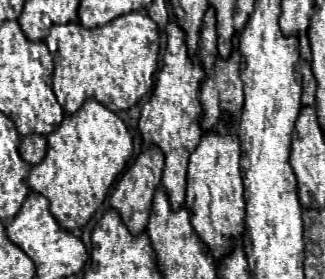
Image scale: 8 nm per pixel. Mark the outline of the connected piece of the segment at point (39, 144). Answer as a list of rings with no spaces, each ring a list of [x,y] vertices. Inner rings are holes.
[[[38,134],[26,136],[26,138],[22,138],[22,142],[20,142],[20,156],[22,156],[28,164],[36,166],[36,164],[40,164],[40,160],[44,158],[46,148],[48,148],[46,136],[38,136]]]

